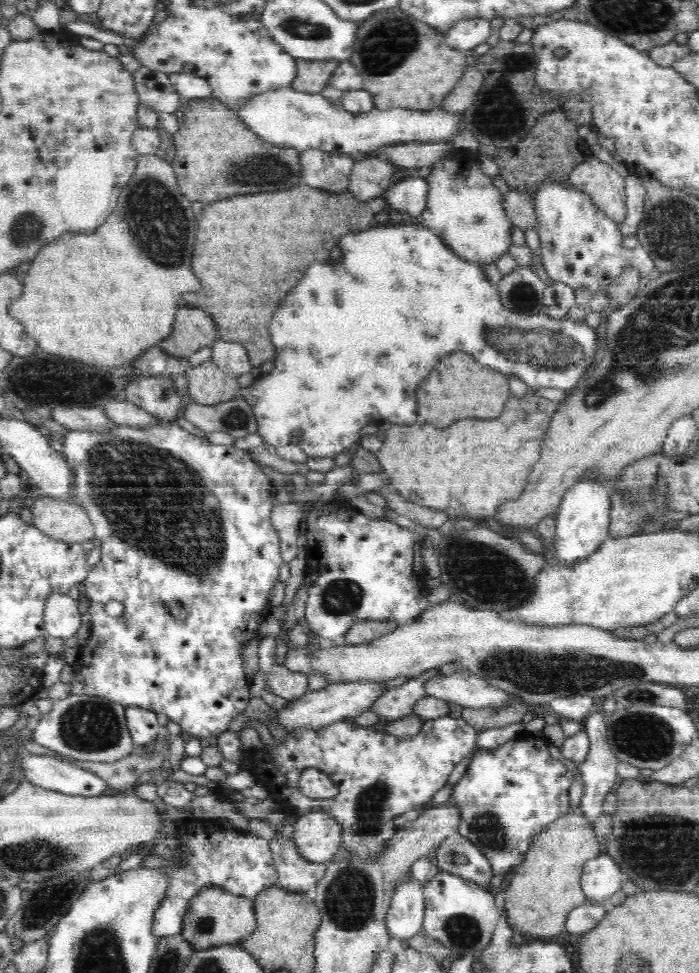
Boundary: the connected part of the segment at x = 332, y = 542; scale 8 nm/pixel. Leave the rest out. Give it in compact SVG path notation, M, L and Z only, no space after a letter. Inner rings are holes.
M332 501L319 507L301 508L299 530L306 538L308 600L303 620L314 635L338 640L356 622L364 620L395 620L397 626L408 624L428 608L430 584L423 560L420 560L419 535L385 519L372 520L363 513Z

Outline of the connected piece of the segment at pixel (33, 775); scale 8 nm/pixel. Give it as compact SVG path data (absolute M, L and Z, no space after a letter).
M28 755L22 760L25 780L34 786L72 796L100 796L108 788L105 780L55 757Z

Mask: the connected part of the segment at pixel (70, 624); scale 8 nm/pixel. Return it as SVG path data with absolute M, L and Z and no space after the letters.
M53 593L44 608L46 635L62 639L75 636L78 628L82 626L77 605L78 602L68 594Z

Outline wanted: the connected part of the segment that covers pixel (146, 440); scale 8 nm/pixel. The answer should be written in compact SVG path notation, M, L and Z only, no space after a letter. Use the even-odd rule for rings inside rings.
M156 420L148 428L132 428L131 425L114 424L108 432L88 432L87 429L70 429L63 440L63 454L66 464L72 471L72 501L88 513L89 520L95 529L95 538L102 541L101 560L88 572L83 583L84 591L90 599L88 608L91 615L92 638L82 643L75 667L75 677L69 683L69 694L92 694L107 697L124 707L144 707L166 716L181 726L182 734L187 738L196 738L207 742L211 736L220 736L236 716L246 710L250 680L243 670L242 648L250 640L257 638L260 624L270 614L270 592L279 582L279 573L284 561L281 556L281 543L276 528L272 524L271 512L276 505L275 485L260 470L260 464L254 462L252 453L236 450L234 445L216 446L207 437L197 437L185 431L177 422ZM112 601L121 602L125 609L119 617L111 617L104 611L106 604ZM170 604L178 604L188 612L186 620L174 620L170 614Z

